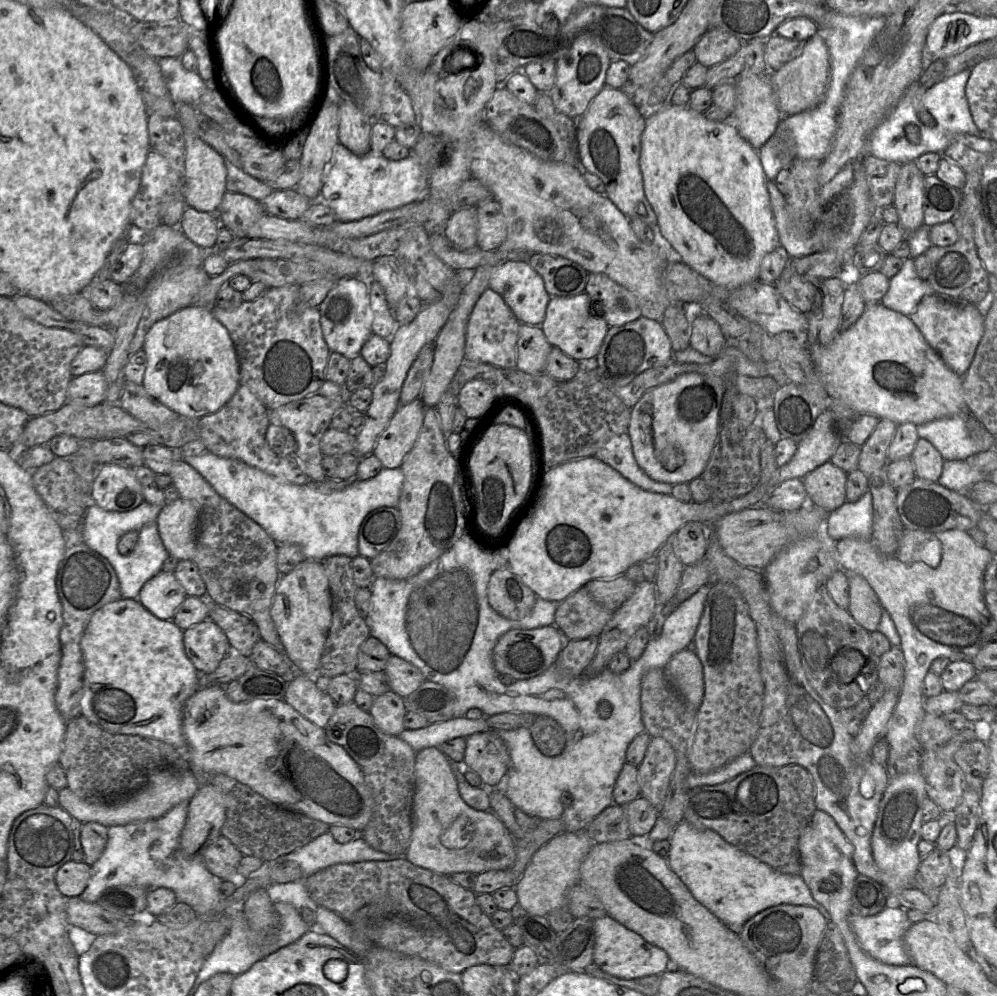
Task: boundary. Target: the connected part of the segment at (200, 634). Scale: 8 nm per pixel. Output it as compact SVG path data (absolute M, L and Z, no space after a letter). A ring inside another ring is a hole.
M207 618L183 633L187 657L199 673L211 673L231 653L230 642L223 630Z

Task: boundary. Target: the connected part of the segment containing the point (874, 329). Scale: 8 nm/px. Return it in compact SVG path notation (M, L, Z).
M874 303L866 306L861 317L848 329L839 331L837 336L822 349L813 349L812 359L815 370L824 385L830 399L838 399L862 414L872 414L879 419L889 419L896 424L911 422L915 425L924 424L933 420L945 418L955 414L967 415L965 397L963 392L963 377L956 374L942 359L938 352L925 340L922 333L910 319L910 317L886 308L884 305Z

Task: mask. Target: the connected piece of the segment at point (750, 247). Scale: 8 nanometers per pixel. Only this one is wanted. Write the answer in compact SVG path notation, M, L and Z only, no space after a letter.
M668 105L645 119L639 165L643 177L644 193L656 214L659 231L674 250L674 255L679 261L687 264L717 287L727 291L735 290L758 279L761 260L780 245L779 236L766 187L767 178L758 152L739 134L731 120L724 123L714 122L706 119L702 113L691 109L689 106Z

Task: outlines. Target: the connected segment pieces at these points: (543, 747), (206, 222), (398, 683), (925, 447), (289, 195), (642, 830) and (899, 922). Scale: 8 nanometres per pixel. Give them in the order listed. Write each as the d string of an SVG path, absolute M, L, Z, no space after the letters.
M536 715L529 731L533 742L543 755L554 757L563 752L566 736L562 727L553 718Z
M187 208L179 223L179 228L197 246L211 248L216 244L220 223L216 221L213 214Z
M393 654L387 661L385 672L392 690L402 698L413 693L426 680L419 668Z
M919 438L910 458L918 478L934 482L938 481L945 460L928 440Z
M295 188L274 190L261 201L265 214L284 219L299 219L309 203Z
M638 797L622 806L633 837L646 837L653 829L660 811L647 799Z
M885 907L882 912L873 916L851 915L849 923L861 948L872 958L895 966L913 964L904 944L904 936L913 923L904 908Z

